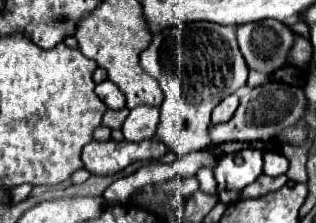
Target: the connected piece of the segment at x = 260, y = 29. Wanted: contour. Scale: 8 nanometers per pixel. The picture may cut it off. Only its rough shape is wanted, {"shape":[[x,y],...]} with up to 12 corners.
{"shape":[[275,19],[237,27],[249,69],[285,65],[295,35]]}

